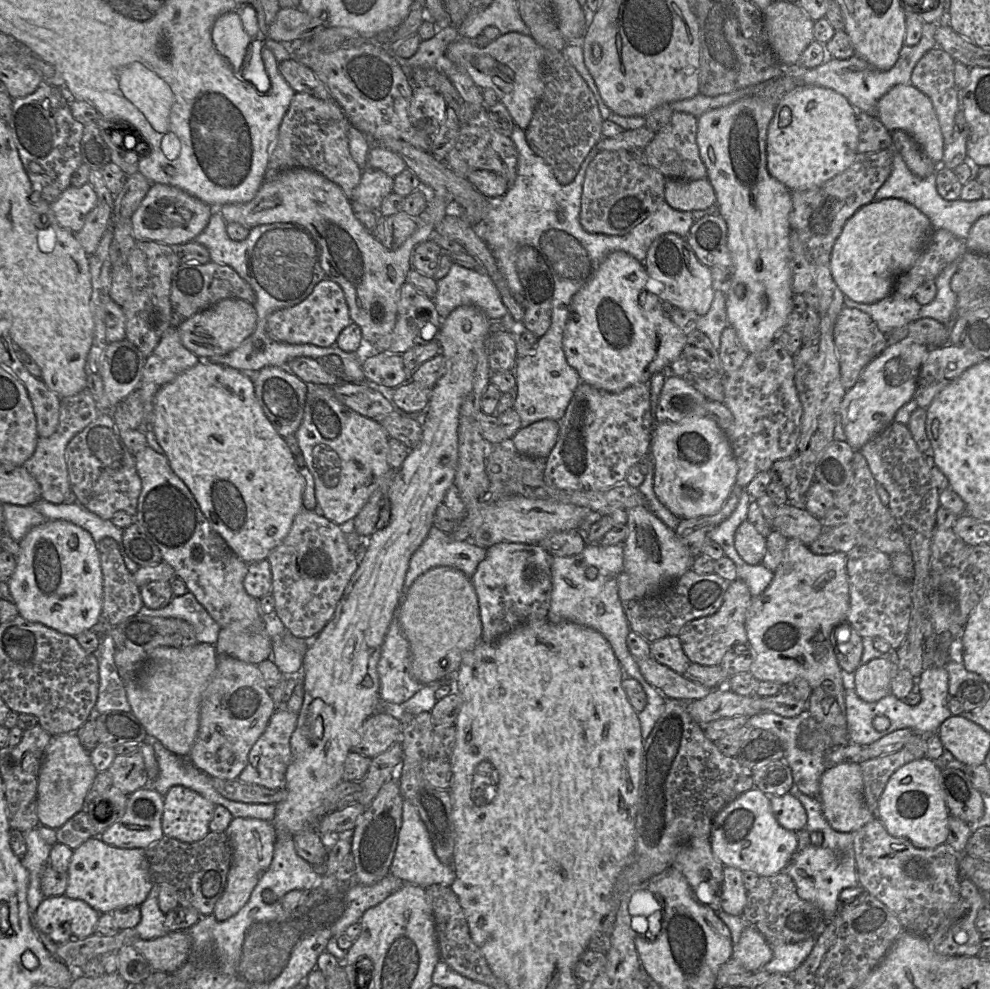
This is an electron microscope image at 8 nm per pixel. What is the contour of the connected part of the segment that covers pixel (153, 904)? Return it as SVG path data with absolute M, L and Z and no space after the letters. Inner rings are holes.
M153 883L146 900L139 906L141 920L135 926L137 937L151 940L166 935L165 914L158 904L159 884Z

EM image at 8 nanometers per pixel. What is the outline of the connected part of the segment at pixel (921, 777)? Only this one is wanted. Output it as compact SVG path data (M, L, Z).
M927 757L904 764L890 776L876 812L891 836L905 838L918 849L933 849L946 842L949 815L941 786L941 768Z

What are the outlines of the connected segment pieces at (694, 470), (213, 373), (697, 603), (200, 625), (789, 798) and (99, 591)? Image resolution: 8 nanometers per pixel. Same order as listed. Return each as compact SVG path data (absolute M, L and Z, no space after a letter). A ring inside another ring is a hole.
M709 417L657 423L652 431L650 457L655 468L655 495L680 519L715 515L736 486L738 464L731 444L725 431Z
M209 361L199 362L163 385L155 395L151 430L165 452L173 472L185 483L211 527L225 540L232 551L245 563L265 560L289 533L295 516L303 509L304 479L297 470L295 456L259 405L251 374Z
M690 568L661 590L637 597L628 574L623 571L617 577L618 594L630 630L649 643L666 636L678 636L687 623L714 614L722 605L729 583L716 573L700 575Z
M189 591L182 596L174 596L170 603L161 609L151 609L143 606L138 615L184 620L193 626L198 643L207 643L213 646L218 641L221 629Z
M790 792L769 798L773 814L783 828L793 832L805 829L807 814L797 798Z
M46 520L19 541L16 569L7 580L20 616L76 637L102 617L103 574L92 535L66 520Z

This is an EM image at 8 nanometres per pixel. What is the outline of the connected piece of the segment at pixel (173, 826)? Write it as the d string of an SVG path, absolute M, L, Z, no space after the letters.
M172 786L164 796L162 831L165 836L184 843L203 839L209 832L215 805L199 793Z

